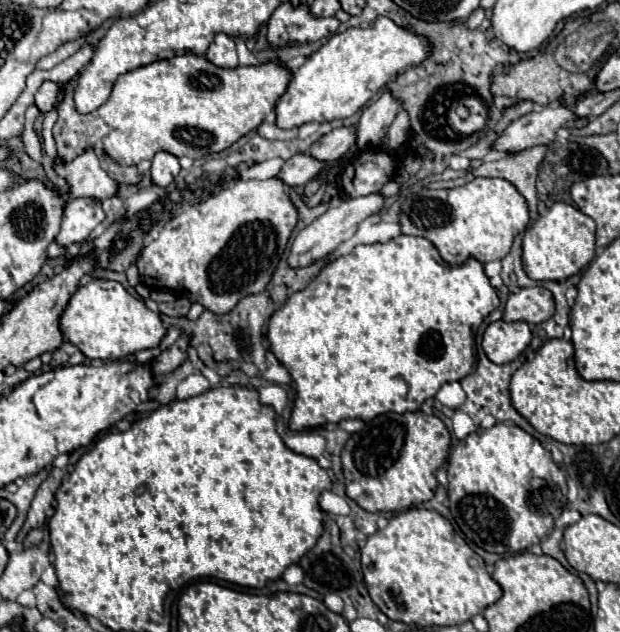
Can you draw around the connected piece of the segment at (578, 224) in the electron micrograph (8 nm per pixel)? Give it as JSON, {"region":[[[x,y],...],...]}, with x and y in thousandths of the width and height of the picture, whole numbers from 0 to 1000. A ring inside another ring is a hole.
{"region":[[[894,321],[877,343],[871,343],[842,378],[842,416],[848,435],[861,445],[913,445],[935,432],[961,403],[958,391],[961,353],[913,321]]]}

